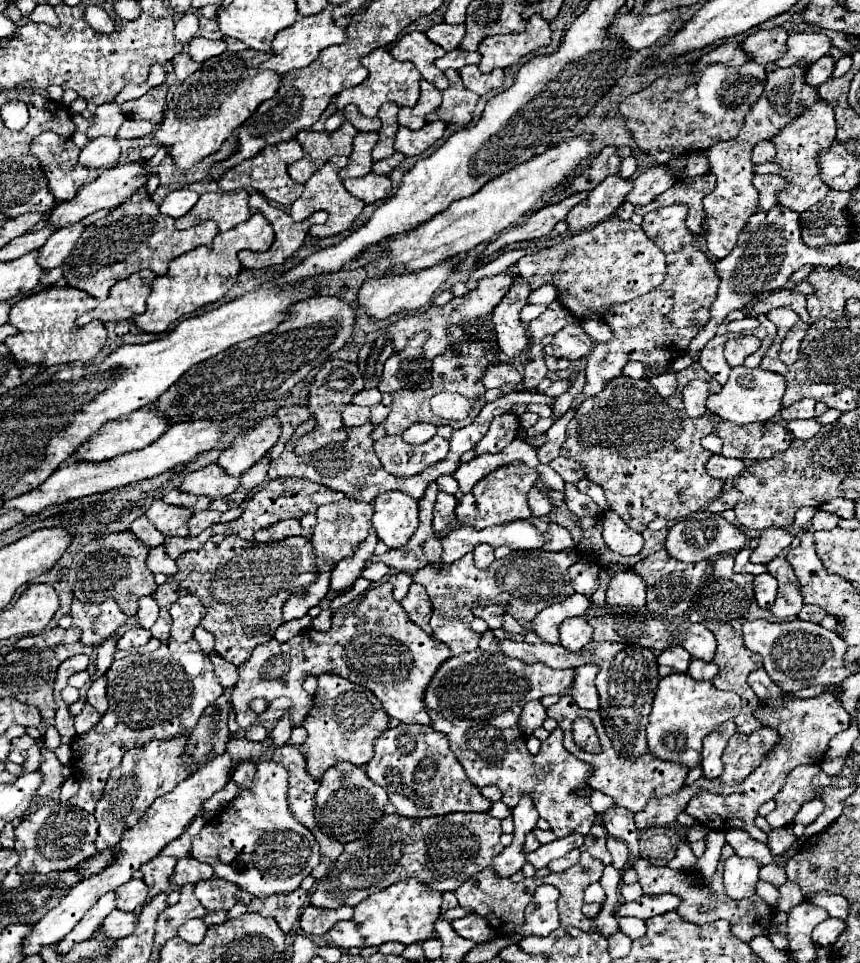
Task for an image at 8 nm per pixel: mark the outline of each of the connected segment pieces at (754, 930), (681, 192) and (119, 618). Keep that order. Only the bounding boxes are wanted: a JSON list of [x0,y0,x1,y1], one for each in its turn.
[[634,844,772,942],[636,172,716,234],[70,598,128,646]]

